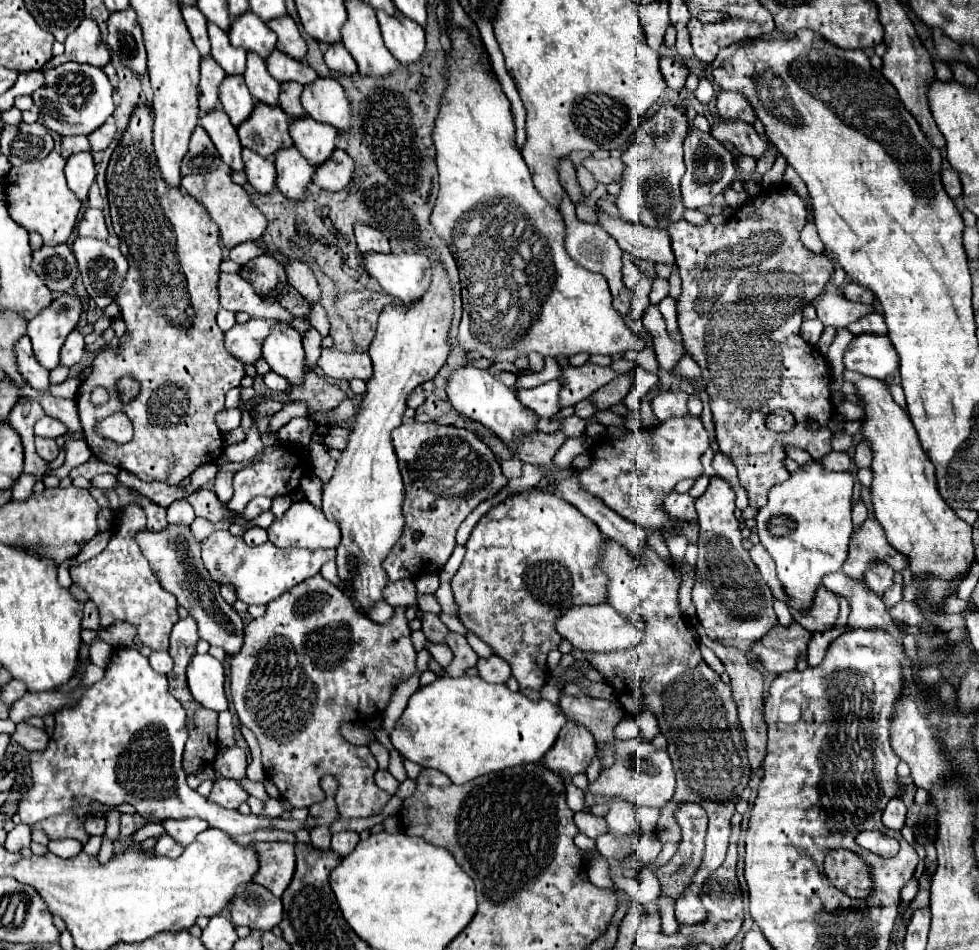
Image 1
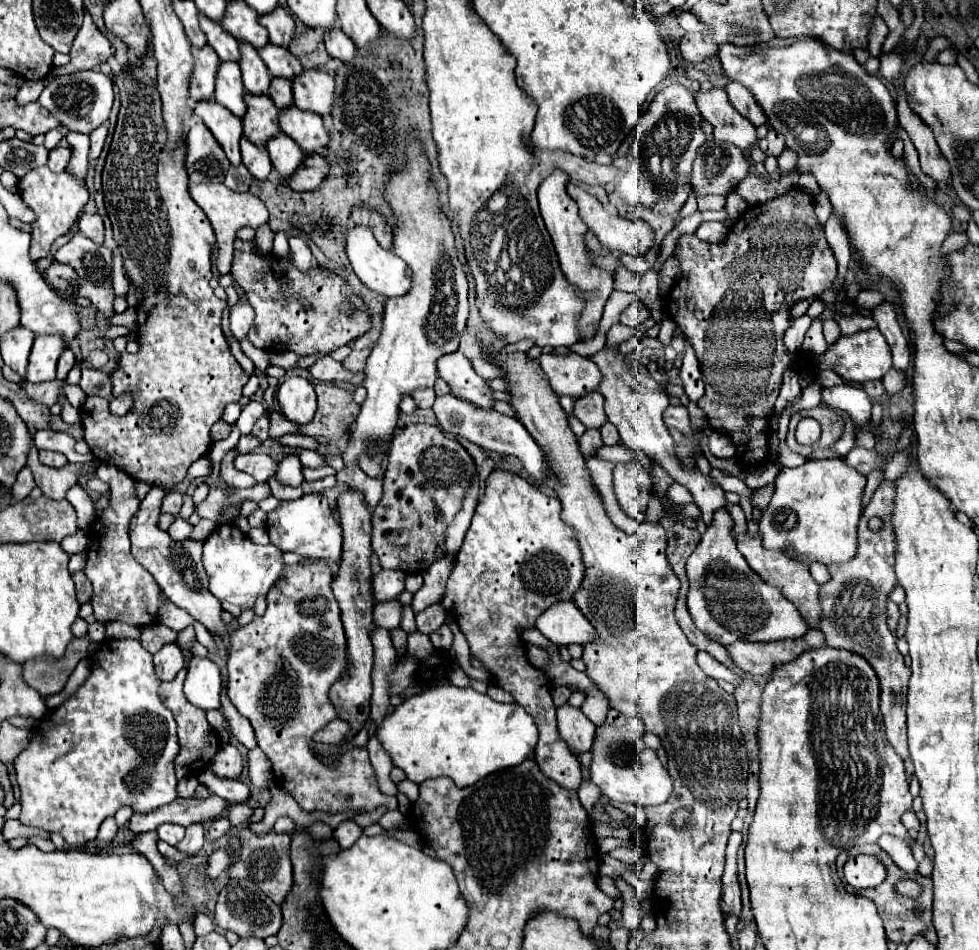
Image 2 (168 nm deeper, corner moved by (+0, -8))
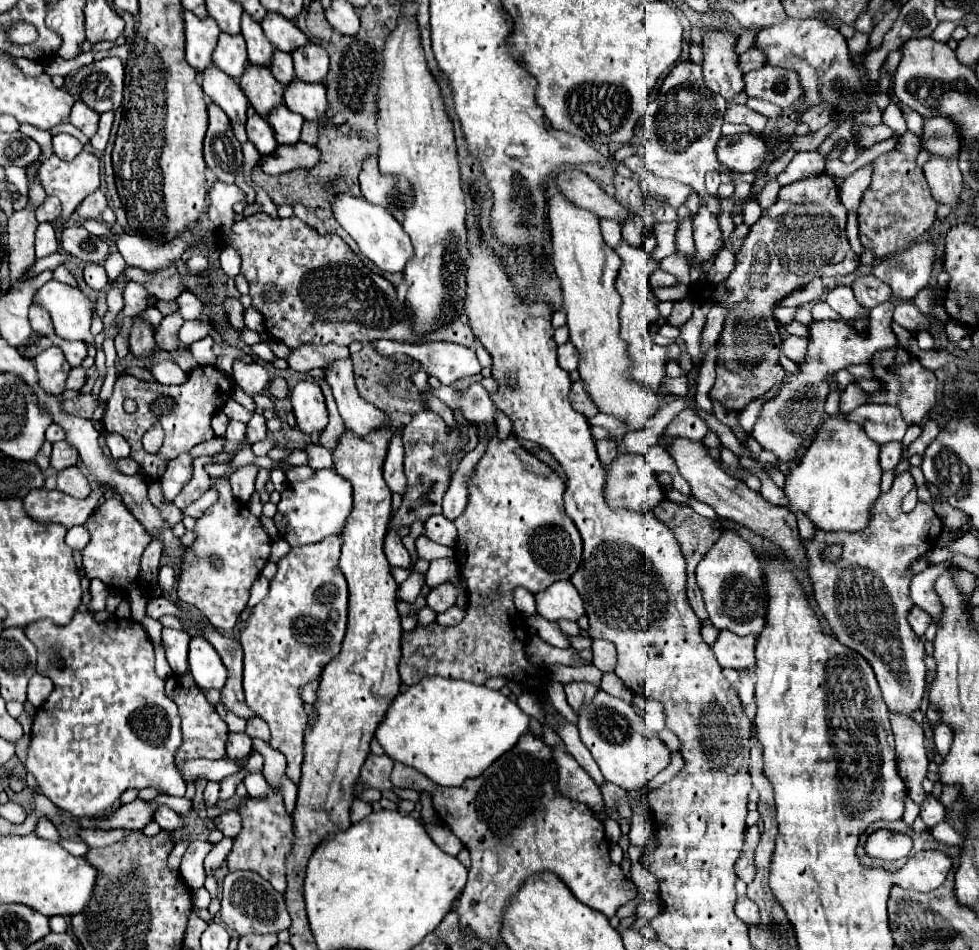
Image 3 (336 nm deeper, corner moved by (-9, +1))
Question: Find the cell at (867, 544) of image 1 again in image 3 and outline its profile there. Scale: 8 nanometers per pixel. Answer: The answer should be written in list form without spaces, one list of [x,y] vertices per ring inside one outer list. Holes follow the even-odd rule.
[[[909,471],[899,475],[893,481],[893,487],[879,495],[875,507],[871,509],[871,521],[861,531],[825,533],[823,529],[815,529],[811,539],[803,539],[815,599],[835,637],[871,663],[887,707],[905,715],[919,709],[927,673],[923,663],[923,641],[917,641],[917,635],[907,621],[913,601],[909,599],[911,575],[907,575],[905,569],[911,561],[923,557],[929,547],[933,549],[943,531],[943,523],[929,503],[919,501],[909,513],[901,509],[903,497],[913,487],[915,481]],[[833,541],[843,545],[843,557],[839,563],[829,565],[823,561],[821,551]]]

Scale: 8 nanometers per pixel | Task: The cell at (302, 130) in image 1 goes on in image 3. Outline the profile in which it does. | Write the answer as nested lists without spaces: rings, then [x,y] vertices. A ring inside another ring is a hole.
[[[293,79],[285,87],[285,105],[303,115],[307,121],[317,121],[327,111],[327,99],[325,99],[325,85],[323,83],[307,83],[301,79]]]

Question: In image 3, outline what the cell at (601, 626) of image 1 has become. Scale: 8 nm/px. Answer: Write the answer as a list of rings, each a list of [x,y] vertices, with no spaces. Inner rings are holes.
[[[571,581],[551,583],[545,591],[539,591],[535,595],[535,601],[537,601],[537,613],[549,621],[559,619],[577,621],[585,613],[583,601]]]

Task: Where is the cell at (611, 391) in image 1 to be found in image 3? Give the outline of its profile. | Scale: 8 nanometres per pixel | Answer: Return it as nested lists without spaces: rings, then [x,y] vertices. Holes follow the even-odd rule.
[[[575,381],[571,385],[571,391],[569,391],[569,401],[571,401],[571,407],[575,411],[579,411],[581,415],[585,417],[593,417],[599,413],[599,409],[595,407],[593,399],[587,395],[587,391],[583,389],[583,381]]]

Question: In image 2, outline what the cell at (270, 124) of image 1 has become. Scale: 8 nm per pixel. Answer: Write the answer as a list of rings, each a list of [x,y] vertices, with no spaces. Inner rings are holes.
[[[244,96],[246,100],[246,116],[242,118],[244,136],[258,148],[266,148],[268,140],[278,136],[282,130],[278,126],[278,108],[270,96]]]

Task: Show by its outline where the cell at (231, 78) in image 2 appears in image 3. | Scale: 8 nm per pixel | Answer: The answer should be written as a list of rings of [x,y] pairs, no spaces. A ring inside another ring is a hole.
[[[221,33],[217,47],[213,51],[213,63],[225,71],[229,77],[237,79],[243,75],[247,65],[247,51],[245,51],[245,39],[243,35],[229,35]]]

